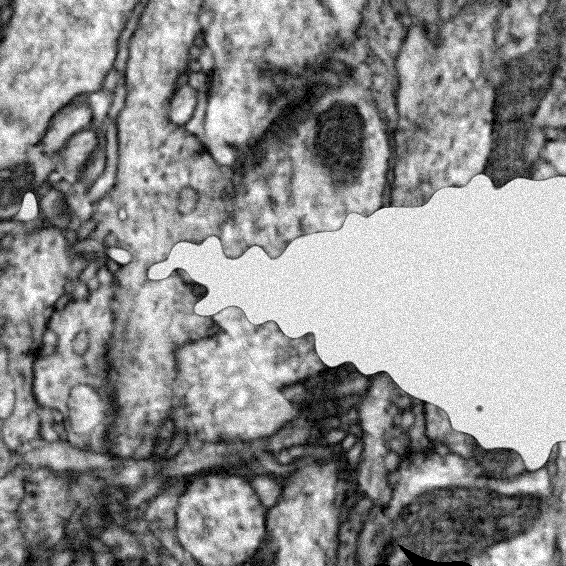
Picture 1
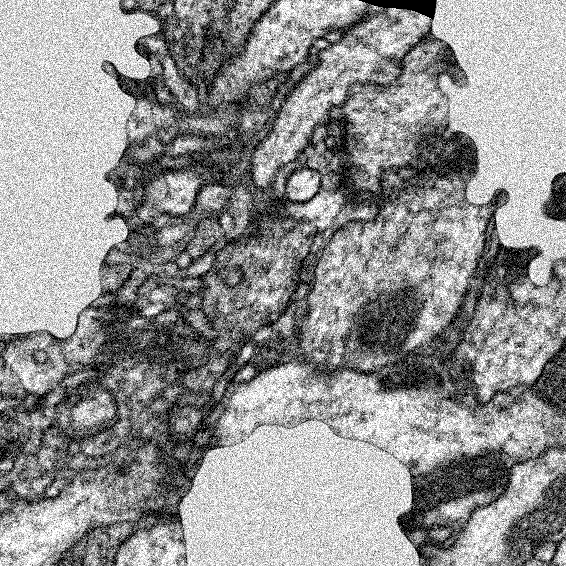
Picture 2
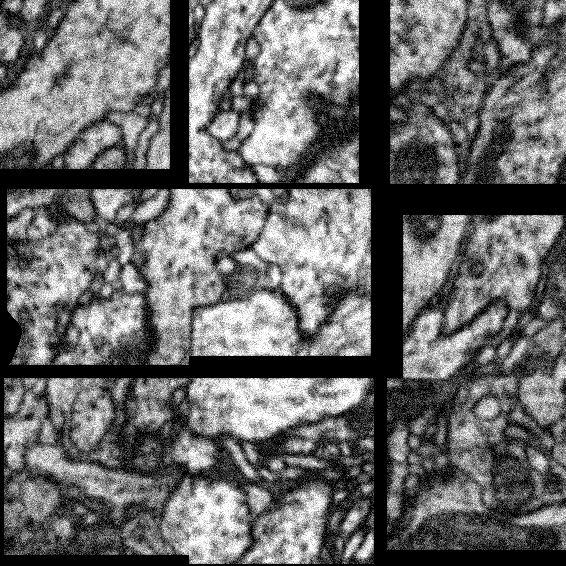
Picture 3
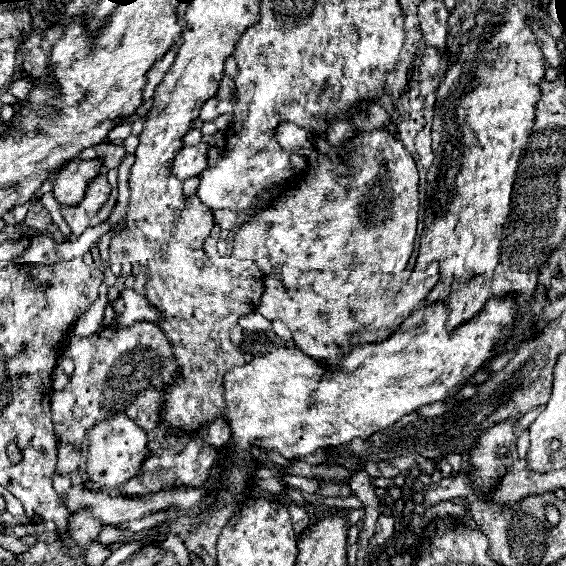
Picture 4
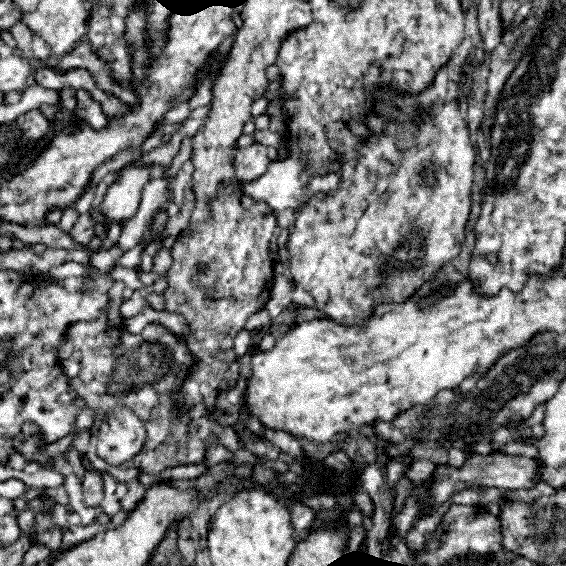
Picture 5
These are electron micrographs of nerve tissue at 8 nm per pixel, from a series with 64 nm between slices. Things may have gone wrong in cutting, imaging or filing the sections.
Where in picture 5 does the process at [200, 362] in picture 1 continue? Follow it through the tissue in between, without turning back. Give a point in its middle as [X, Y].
[322, 379]

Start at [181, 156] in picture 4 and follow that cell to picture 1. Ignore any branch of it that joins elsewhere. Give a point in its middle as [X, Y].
[183, 105]

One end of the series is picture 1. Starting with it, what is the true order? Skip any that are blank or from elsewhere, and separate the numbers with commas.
1, 3, 4, 5, 2

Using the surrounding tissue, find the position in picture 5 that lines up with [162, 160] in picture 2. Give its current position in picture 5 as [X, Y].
[106, 177]

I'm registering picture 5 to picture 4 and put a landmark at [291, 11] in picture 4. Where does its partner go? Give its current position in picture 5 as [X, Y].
[343, 15]

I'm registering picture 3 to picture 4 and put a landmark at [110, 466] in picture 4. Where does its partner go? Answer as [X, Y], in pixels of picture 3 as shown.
[88, 434]

